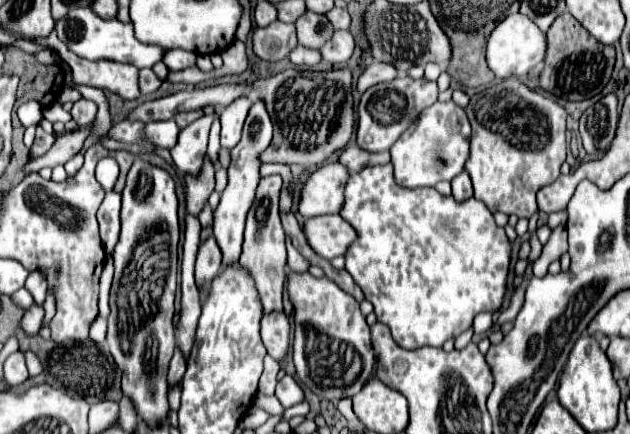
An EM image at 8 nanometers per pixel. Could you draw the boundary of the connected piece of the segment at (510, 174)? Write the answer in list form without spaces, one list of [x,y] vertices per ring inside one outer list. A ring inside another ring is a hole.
[[[508,78],[474,94],[466,114],[472,124],[466,172],[474,184],[474,198],[484,202],[490,212],[530,218],[538,210],[536,192],[560,176],[560,166],[566,160],[566,110],[520,80]],[[504,126],[508,132],[502,132]]]

